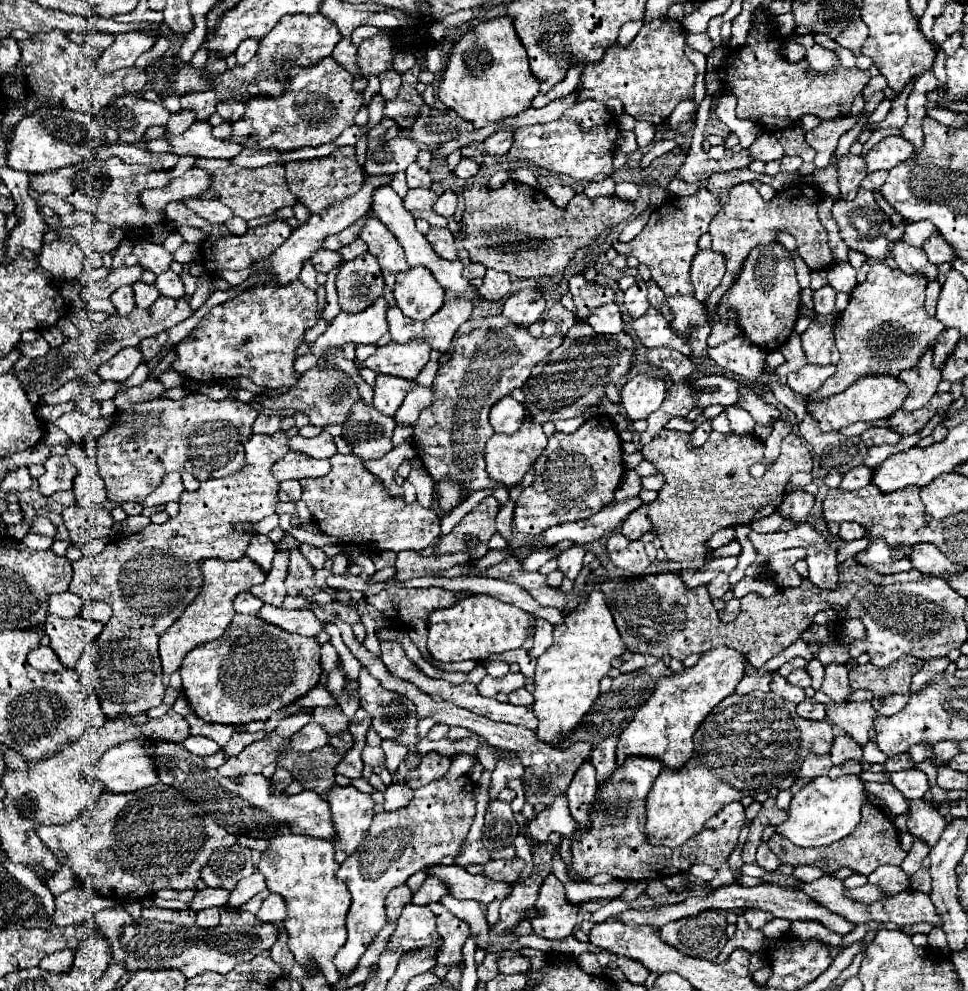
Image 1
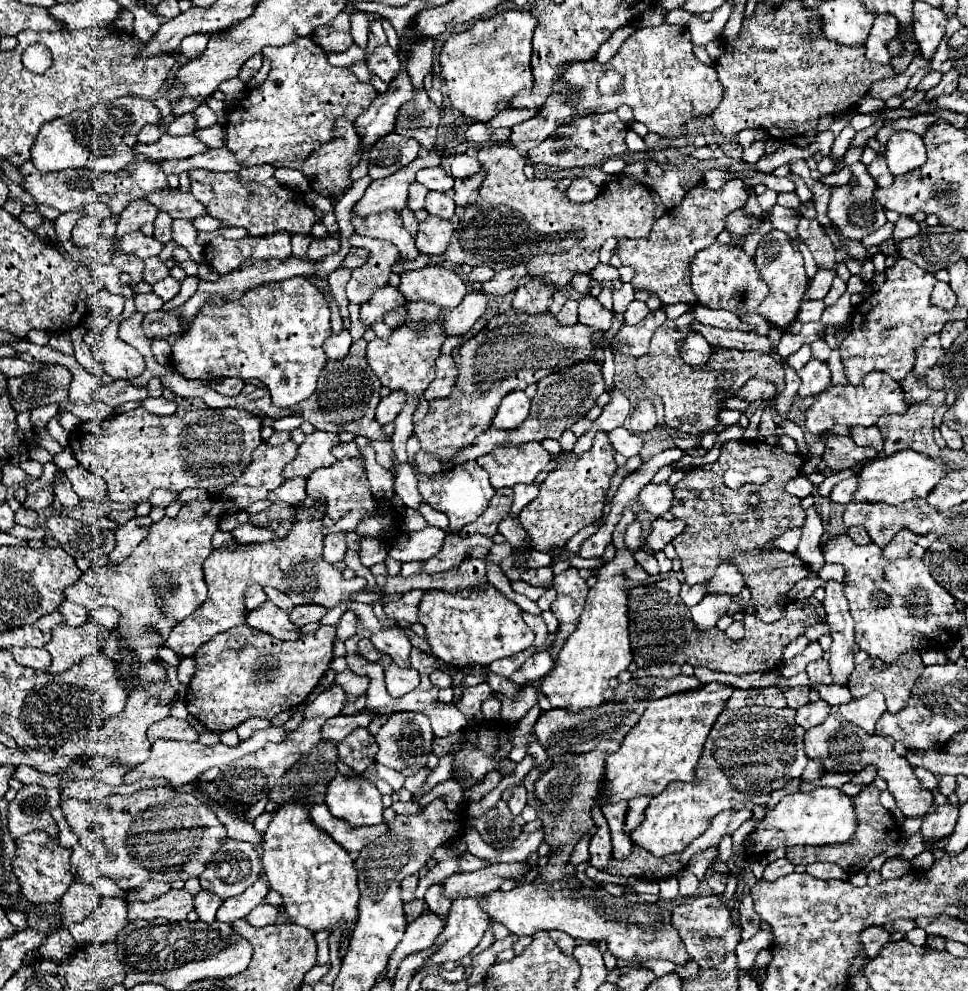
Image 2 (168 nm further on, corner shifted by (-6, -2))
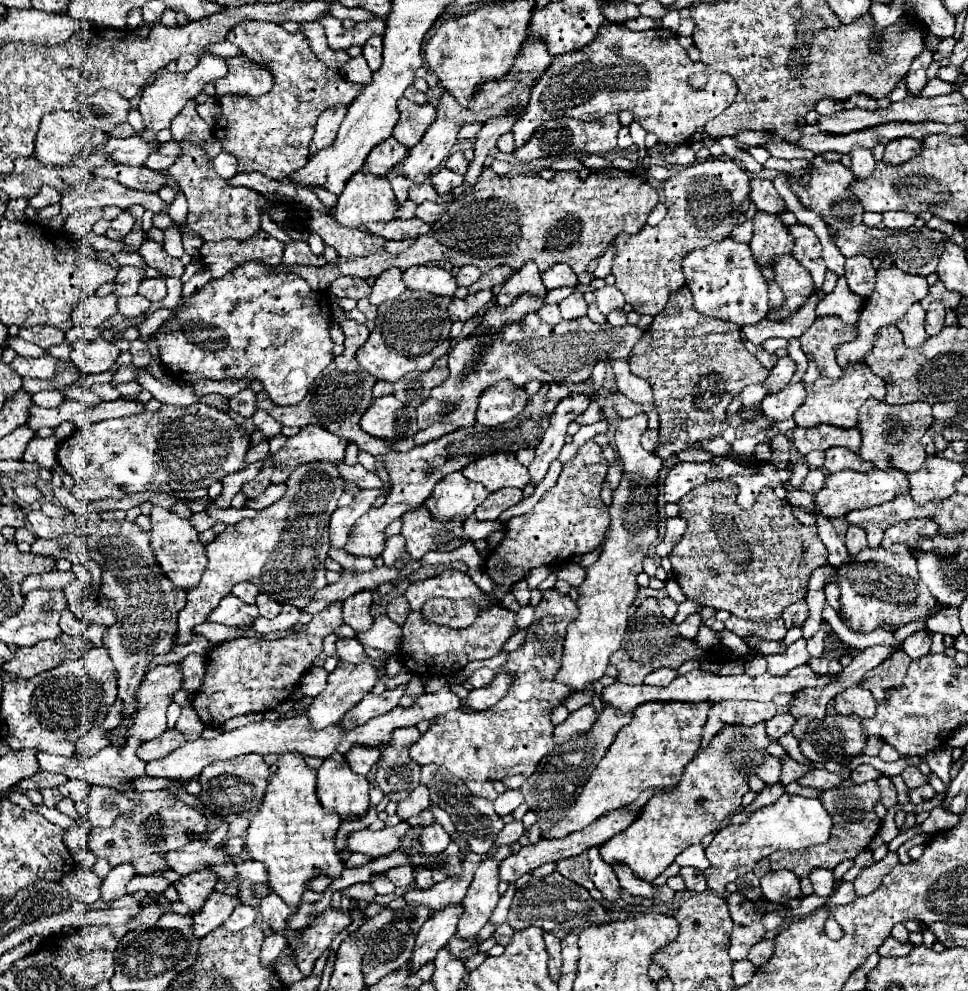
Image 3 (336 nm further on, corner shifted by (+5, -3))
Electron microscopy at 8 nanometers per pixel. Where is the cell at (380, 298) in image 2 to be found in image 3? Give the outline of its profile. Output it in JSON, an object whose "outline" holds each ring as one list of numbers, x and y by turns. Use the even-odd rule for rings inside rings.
{"outline":[[392,268,392,270,382,272,382,274,376,278,368,300,370,300,370,304,382,304,382,302,386,302,386,300,394,300,394,298,400,296,404,290,406,290,406,288,404,288,404,282,402,282,402,270]]}

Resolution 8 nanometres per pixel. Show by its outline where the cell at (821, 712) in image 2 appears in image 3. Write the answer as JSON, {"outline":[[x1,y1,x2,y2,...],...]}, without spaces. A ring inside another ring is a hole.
{"outline":[[778,714,778,716,774,716,774,718,770,718,766,722,766,732,774,740,778,740,780,736,784,736,784,734,788,734,792,730,794,722,796,722,796,718,792,714]]}

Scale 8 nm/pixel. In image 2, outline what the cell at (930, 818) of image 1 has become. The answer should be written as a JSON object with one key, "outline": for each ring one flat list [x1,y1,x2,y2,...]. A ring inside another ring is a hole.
{"outline":[[843,721,841,727,835,731,835,735,831,735,831,743,829,743,829,755,835,759,835,763,843,769,843,771,861,771,867,765,877,765,877,773,879,777,883,777,887,781,887,789,889,793,897,799,897,807,907,815,907,817,925,817,927,813,935,811,933,805,933,793,925,791,921,787,921,783,917,781,913,767,907,763,905,757,897,755,893,749,893,743,889,743,885,737,879,735,867,735,861,727,855,727,853,723]]}

